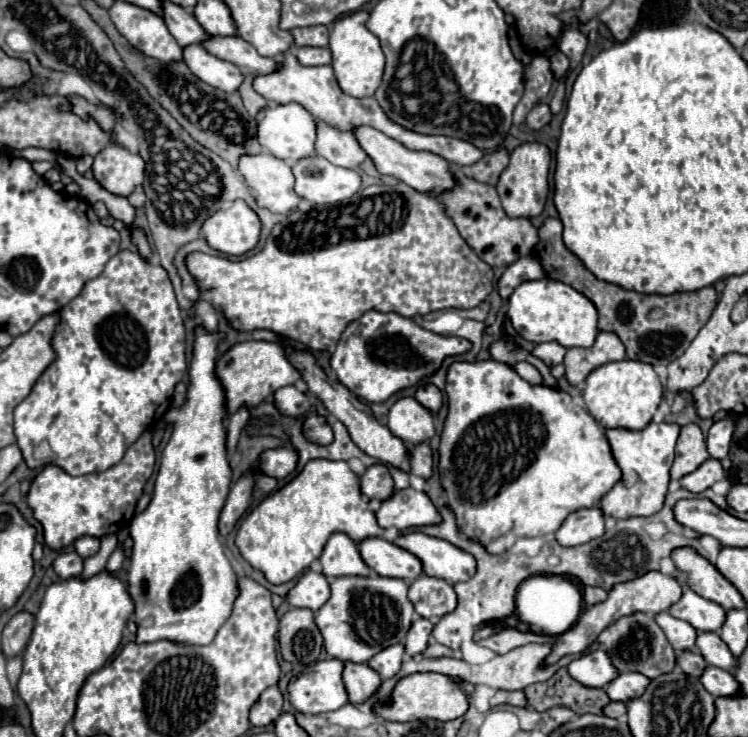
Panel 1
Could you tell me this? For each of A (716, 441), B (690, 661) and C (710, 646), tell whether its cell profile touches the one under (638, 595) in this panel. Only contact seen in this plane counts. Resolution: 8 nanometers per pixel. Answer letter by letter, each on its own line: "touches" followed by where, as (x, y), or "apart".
A: apart
B: apart
C: apart

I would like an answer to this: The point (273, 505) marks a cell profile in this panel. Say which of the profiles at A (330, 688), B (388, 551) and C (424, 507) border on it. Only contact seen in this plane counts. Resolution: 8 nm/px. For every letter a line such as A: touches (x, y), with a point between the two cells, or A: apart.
A: apart
B: touches (371, 537)
C: touches (378, 523)

